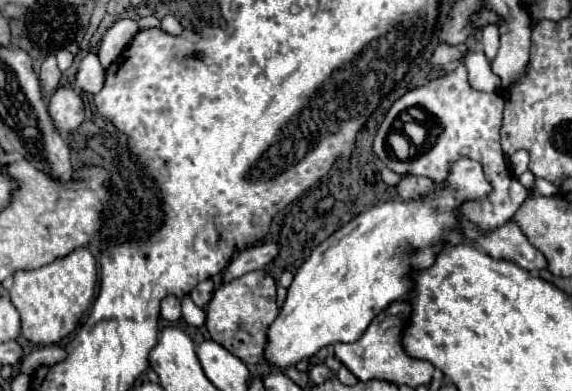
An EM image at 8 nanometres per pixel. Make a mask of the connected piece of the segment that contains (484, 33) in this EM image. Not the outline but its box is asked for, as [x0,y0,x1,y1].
[481,26,499,62]

